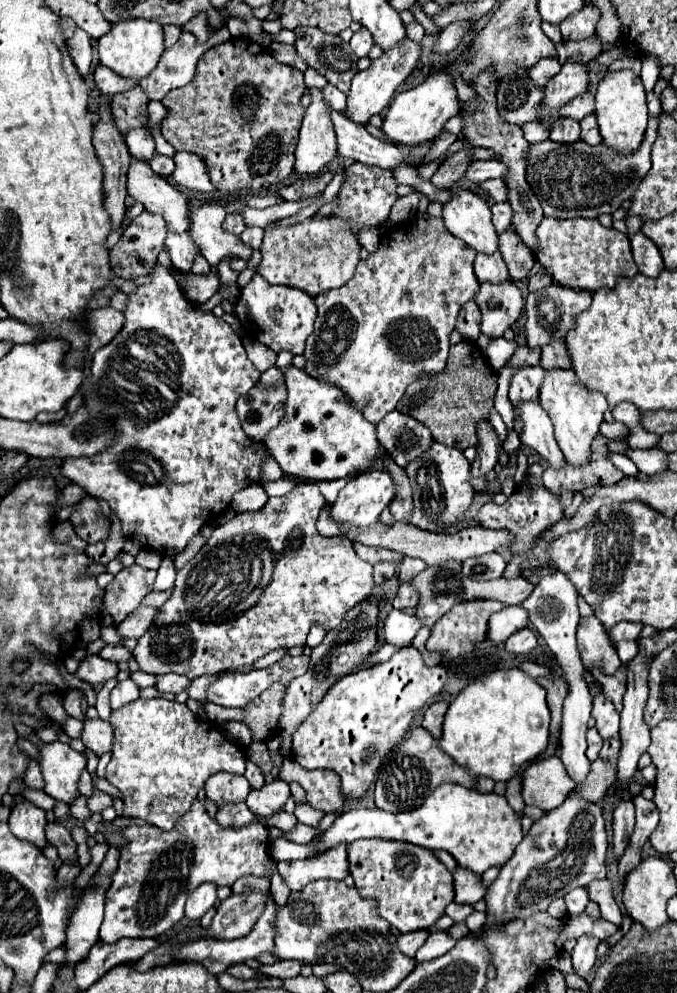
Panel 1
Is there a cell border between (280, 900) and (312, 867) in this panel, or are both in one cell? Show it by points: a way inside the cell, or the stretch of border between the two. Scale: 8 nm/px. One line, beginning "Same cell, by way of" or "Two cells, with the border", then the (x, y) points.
Two cells, with the border (275, 866), (279, 871), (279, 874), (281, 874), (281, 876), (283, 877), (283, 880), (285, 880), (285, 884), (287, 884), (287, 886), (293, 890)

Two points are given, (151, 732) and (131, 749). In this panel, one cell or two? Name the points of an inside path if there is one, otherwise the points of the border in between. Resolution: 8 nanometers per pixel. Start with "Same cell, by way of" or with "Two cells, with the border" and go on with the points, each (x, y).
Same cell, by way of (142, 742)

